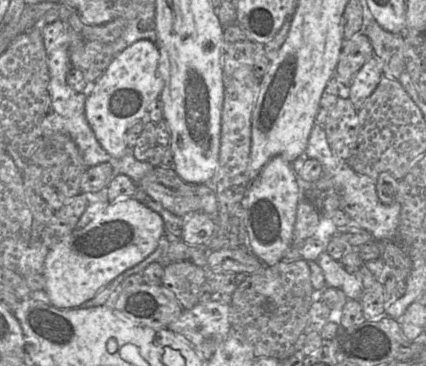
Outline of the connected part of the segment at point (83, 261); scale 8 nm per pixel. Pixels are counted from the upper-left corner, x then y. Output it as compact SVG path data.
M128 197L110 202L88 224L82 228L75 228L48 250L42 274L46 280L44 292L50 303L57 308L80 307L119 275L154 252L163 234L162 217L139 200Z

